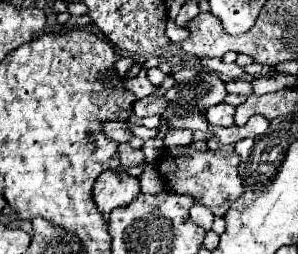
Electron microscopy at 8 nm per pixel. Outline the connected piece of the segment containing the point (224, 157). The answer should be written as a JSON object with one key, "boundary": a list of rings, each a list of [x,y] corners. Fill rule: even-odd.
{"boundary":[[[181,146],[179,150],[163,150],[155,160],[155,166],[165,184],[175,194],[189,194],[199,198],[215,216],[225,216],[229,206],[243,194],[243,180],[239,176],[239,156],[233,146],[221,146],[219,150],[195,150]]]}

